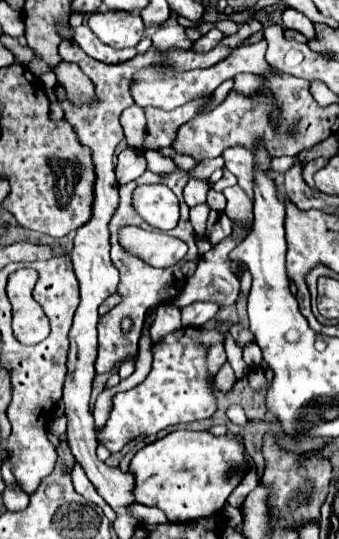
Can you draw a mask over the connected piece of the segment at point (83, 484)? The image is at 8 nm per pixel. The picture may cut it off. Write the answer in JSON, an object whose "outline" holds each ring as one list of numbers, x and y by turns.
{"outline":[[75,462,75,467,73,468,71,478,75,491,85,497,85,499,88,501,91,501,92,503,95,503,95,505,101,507,105,516,111,523,113,523,116,519,116,513,97,493,95,487,89,481,82,467,77,462]]}

